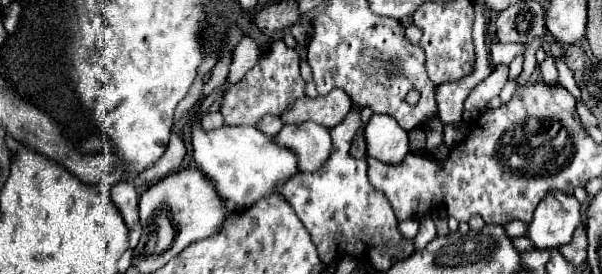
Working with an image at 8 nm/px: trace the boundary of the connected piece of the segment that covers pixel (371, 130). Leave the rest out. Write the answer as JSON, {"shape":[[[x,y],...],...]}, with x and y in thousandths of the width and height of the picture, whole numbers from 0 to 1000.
{"shape":[[[618,420],[605,485],[615,573],[628,573],[638,595],[658,602],[678,558],[674,478],[645,420]]]}

